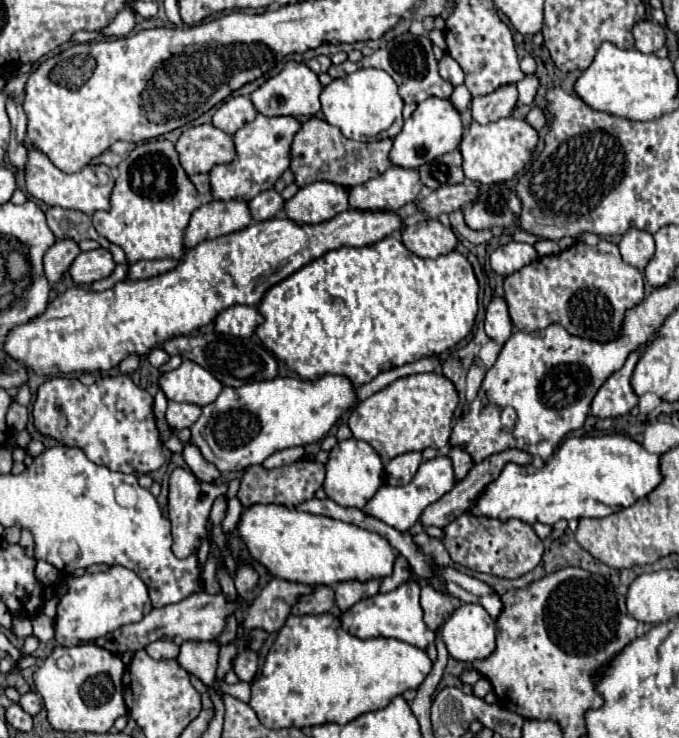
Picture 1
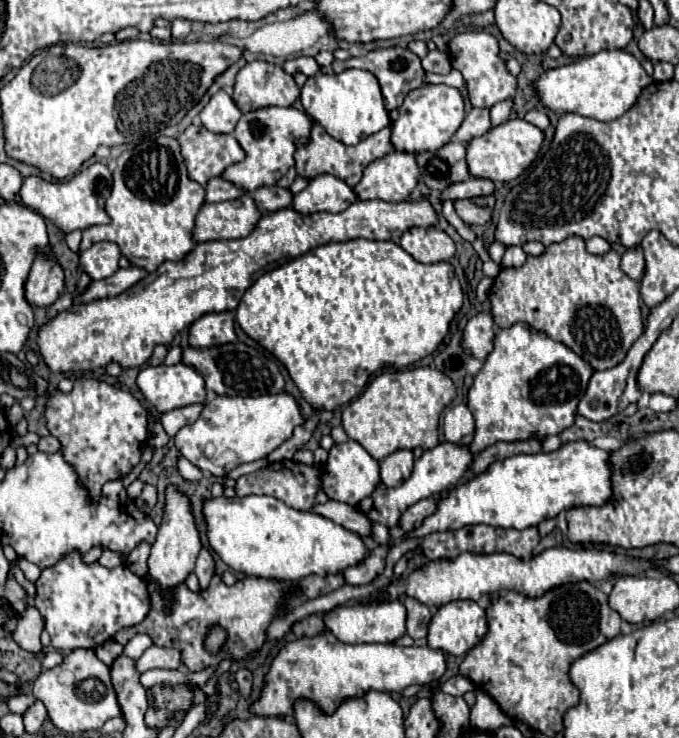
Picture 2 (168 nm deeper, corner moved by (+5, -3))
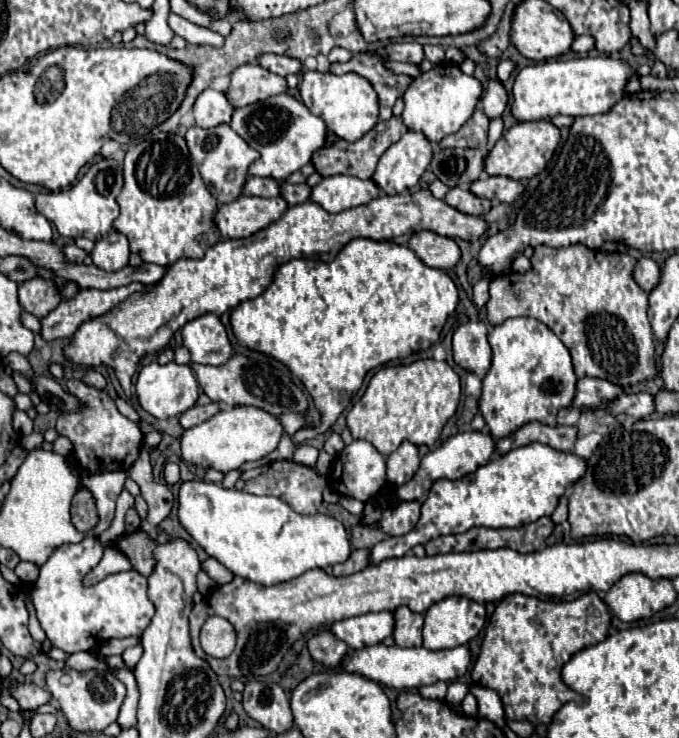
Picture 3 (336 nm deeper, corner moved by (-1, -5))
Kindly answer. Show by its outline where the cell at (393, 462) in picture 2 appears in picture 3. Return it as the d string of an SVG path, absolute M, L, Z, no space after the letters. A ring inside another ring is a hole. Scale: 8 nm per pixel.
M404 440L398 450L394 450L388 458L386 458L386 476L388 476L388 482L394 484L394 486L400 486L404 482L408 482L416 470L420 466L420 456L418 456L418 448Z

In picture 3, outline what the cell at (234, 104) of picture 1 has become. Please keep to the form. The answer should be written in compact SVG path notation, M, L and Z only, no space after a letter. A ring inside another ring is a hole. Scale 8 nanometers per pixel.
M206 88L194 102L194 118L200 128L214 128L218 124L228 124L234 106L224 98L222 92Z

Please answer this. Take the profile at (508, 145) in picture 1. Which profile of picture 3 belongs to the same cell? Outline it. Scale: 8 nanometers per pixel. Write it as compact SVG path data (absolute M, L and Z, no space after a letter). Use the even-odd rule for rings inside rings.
M548 120L518 122L516 126L512 126L502 134L502 138L488 154L486 172L490 176L510 176L516 180L528 180L546 168L546 164L554 156L554 150L558 148L558 142L560 142L560 130L552 122Z

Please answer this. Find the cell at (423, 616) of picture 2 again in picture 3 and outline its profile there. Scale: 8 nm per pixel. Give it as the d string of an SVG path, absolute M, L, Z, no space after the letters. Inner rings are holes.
M406 606L394 610L394 644L396 646L422 646L422 614L412 614Z

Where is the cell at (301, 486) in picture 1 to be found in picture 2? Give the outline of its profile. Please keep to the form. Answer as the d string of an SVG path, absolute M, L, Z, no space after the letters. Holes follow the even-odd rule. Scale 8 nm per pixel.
M282 460L282 462L274 462L268 464L266 468L260 468L252 474L240 476L236 480L236 496L250 496L250 494L266 494L266 496L274 496L278 500L282 500L286 506L296 508L296 510L310 510L314 506L314 498L316 492L320 488L320 470L316 466L306 466L306 464L298 464L294 460Z

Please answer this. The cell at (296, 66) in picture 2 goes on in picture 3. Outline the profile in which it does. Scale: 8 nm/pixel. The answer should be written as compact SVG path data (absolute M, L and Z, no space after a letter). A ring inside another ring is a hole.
M262 54L258 56L258 64L278 76L288 76L288 74L298 74L298 70L302 68L300 62L296 62L294 58L284 58L278 54Z

